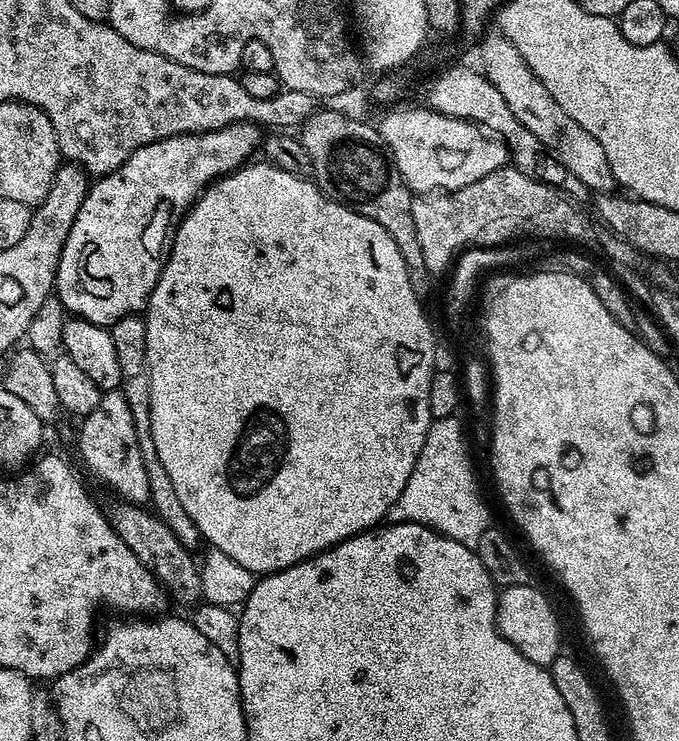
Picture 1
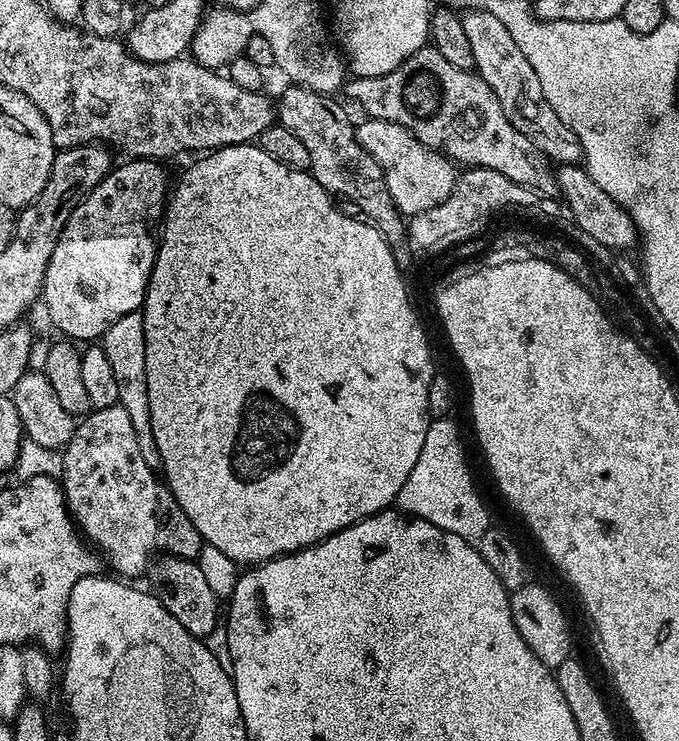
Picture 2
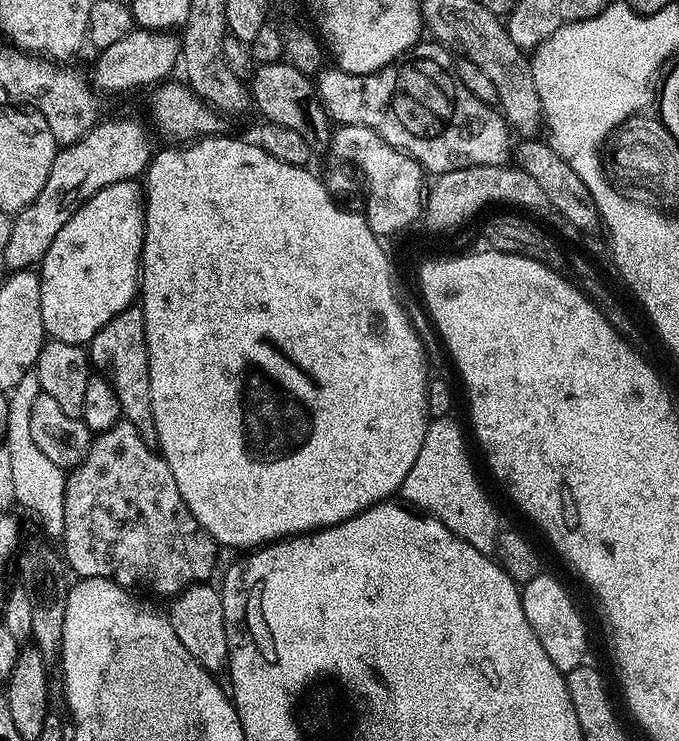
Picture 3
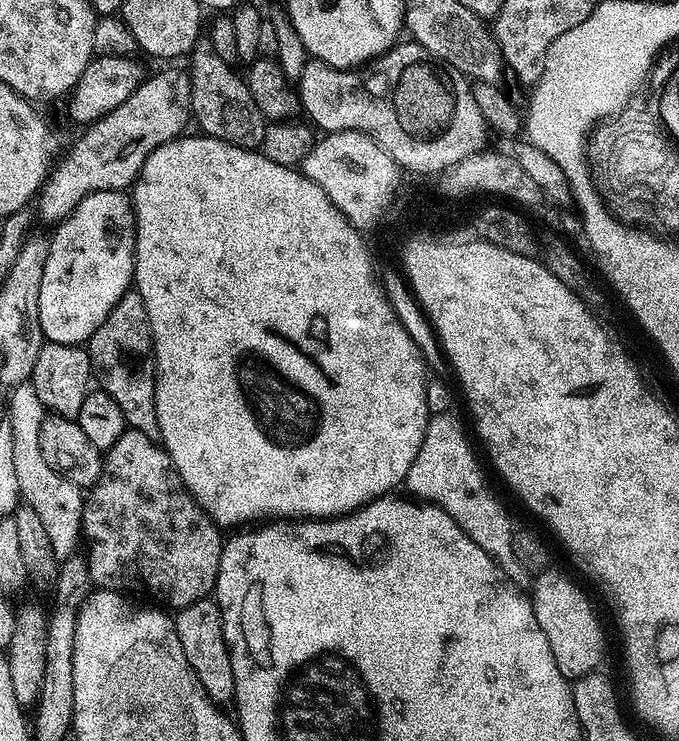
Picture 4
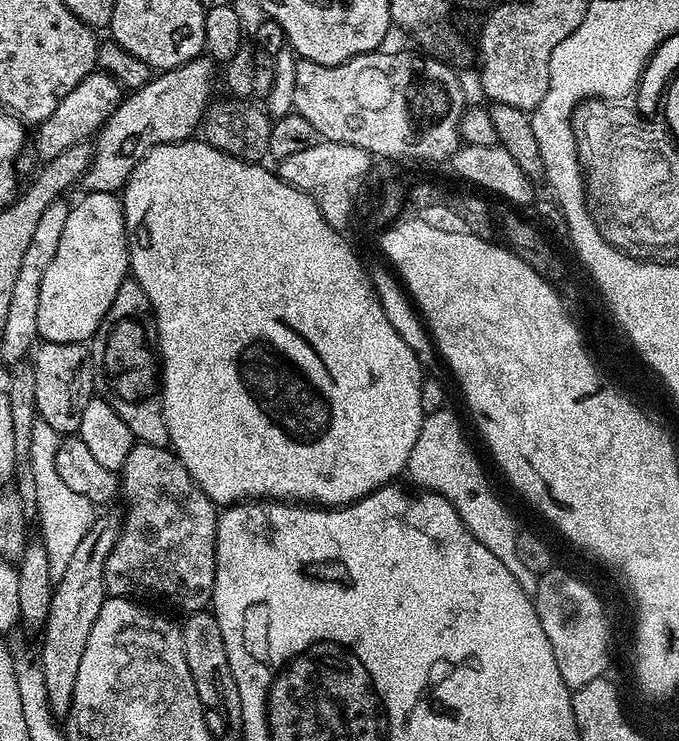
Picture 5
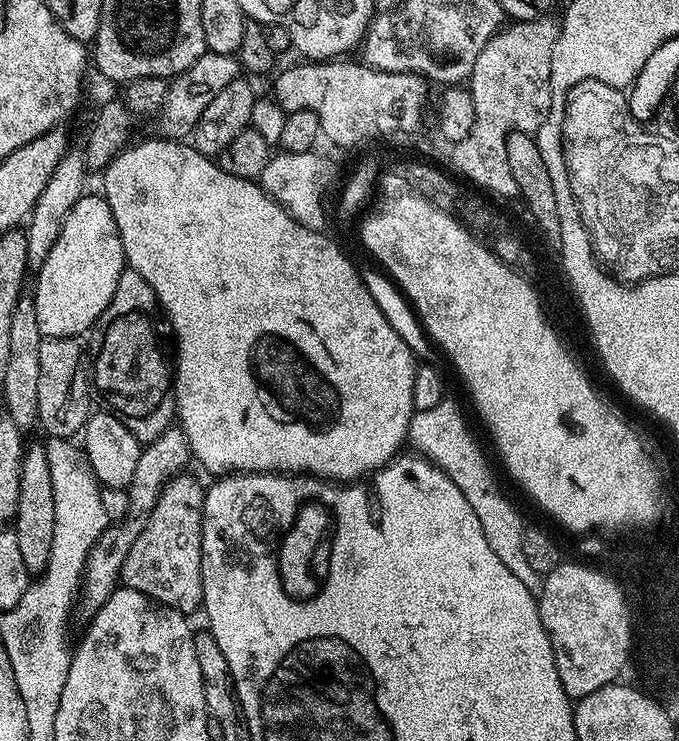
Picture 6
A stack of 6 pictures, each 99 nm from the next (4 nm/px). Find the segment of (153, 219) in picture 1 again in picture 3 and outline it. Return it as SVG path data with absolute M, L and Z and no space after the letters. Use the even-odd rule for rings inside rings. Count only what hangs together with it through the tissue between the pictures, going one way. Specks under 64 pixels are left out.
M119 180L94 194L58 230L58 238L50 242L44 259L38 265L40 293L42 294L42 322L45 333L51 339L87 346L94 334L110 322L124 308L137 299L142 275L144 254L144 205L145 193L136 180Z

